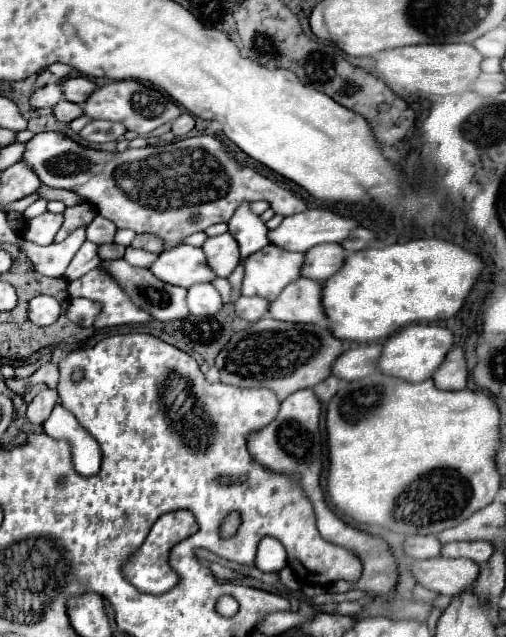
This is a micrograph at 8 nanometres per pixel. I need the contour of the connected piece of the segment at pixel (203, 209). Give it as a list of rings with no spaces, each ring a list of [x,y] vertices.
[[[48,131],[34,135],[26,143],[22,161],[34,169],[44,185],[72,189],[118,229],[158,235],[164,239],[166,247],[176,247],[184,237],[204,231],[214,223],[228,223],[242,201],[268,201],[272,211],[282,217],[306,211],[302,199],[254,169],[242,167],[212,135],[198,135],[168,145],[148,145],[144,149],[128,149],[124,153],[106,153],[86,149],[64,133]]]

